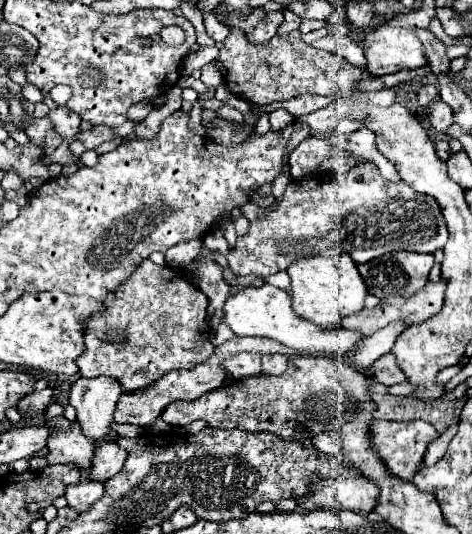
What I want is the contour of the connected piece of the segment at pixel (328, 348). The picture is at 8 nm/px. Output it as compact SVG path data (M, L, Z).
M264 283L262 287L244 287L236 295L230 295L224 303L224 321L234 331L234 335L254 335L254 337L268 337L286 347L296 349L300 355L314 355L314 353L332 353L336 357L344 355L352 345L360 339L356 333L346 329L322 329L310 321L300 319L292 311L290 295L278 287Z

